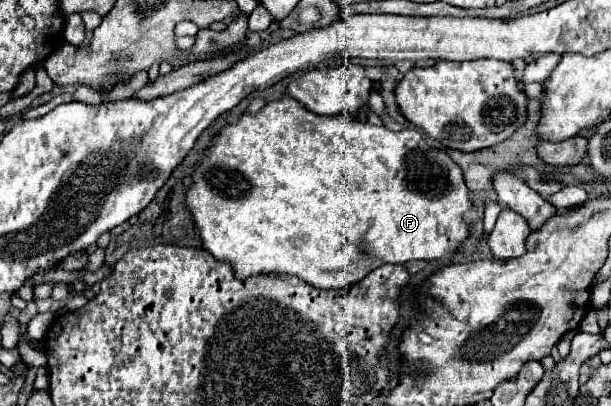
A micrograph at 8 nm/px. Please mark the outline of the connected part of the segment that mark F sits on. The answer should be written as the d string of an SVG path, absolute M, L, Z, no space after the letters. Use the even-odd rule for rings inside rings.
M284 97L278 101L266 103L266 107L254 115L240 115L240 119L232 125L226 125L216 143L208 149L200 167L194 175L194 187L186 193L186 205L194 213L196 225L200 229L200 237L204 247L220 261L226 261L236 279L246 279L260 273L286 273L296 275L308 285L316 289L342 289L362 281L370 271L384 263L408 263L408 261L436 261L448 257L458 251L458 247L468 239L470 227L464 221L464 213L472 209L470 191L464 181L464 173L458 163L444 149L436 149L430 145L418 145L418 131L404 129L400 133L392 133L386 127L376 127L370 123L362 123L352 119L350 115L316 115L302 107L296 99Z

